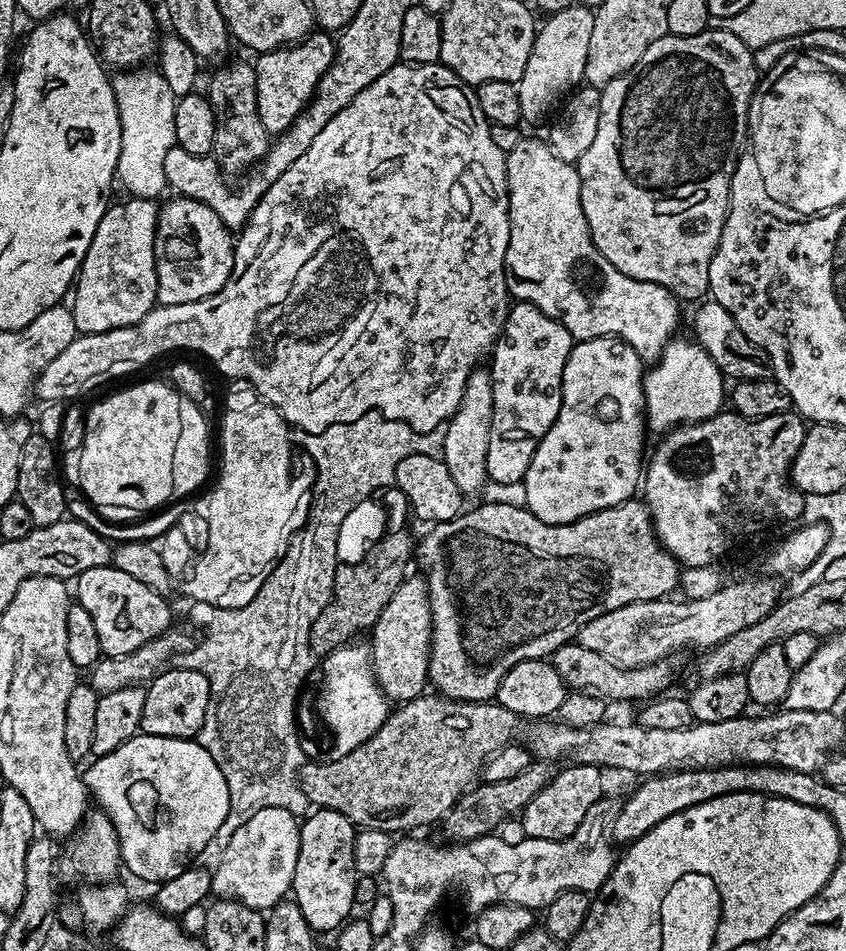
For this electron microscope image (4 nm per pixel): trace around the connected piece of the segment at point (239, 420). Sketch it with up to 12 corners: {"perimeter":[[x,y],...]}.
{"perimeter":[[222,392],[208,541],[158,540],[175,591],[241,608],[308,520],[290,425]]}

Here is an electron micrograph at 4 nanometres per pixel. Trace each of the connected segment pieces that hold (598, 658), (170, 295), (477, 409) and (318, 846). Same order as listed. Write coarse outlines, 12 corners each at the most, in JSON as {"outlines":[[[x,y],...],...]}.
{"outlines":[[[569,642],[550,662],[569,689],[647,702],[671,689],[668,660],[623,668]],[[159,205],[156,299],[226,286],[234,236],[210,206]],[[492,373],[466,378],[458,410],[442,429],[444,465],[465,498],[488,480],[494,418]],[[316,808],[290,896],[313,933],[353,915],[358,829]]]}

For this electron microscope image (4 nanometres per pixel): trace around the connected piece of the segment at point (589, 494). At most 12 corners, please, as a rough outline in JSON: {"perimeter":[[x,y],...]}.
{"perimeter":[[617,336],[573,343],[522,481],[569,524],[637,495],[645,371]]}

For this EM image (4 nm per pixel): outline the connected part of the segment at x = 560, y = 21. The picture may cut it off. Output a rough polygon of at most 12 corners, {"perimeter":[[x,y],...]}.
{"perimeter":[[574,2],[539,25],[516,83],[540,120],[584,80],[595,11]]}

